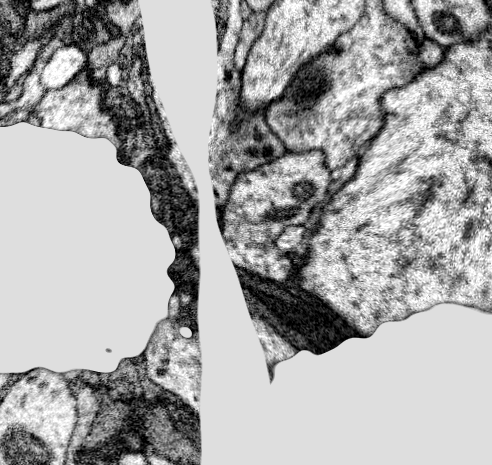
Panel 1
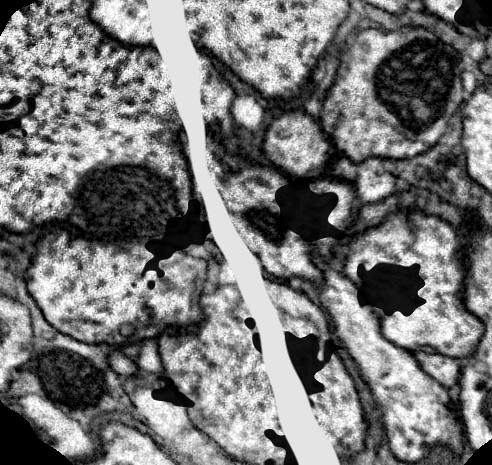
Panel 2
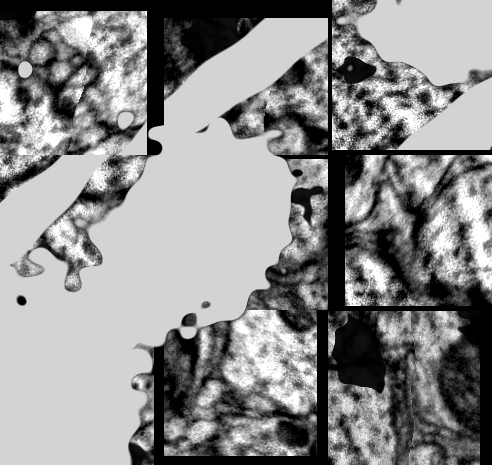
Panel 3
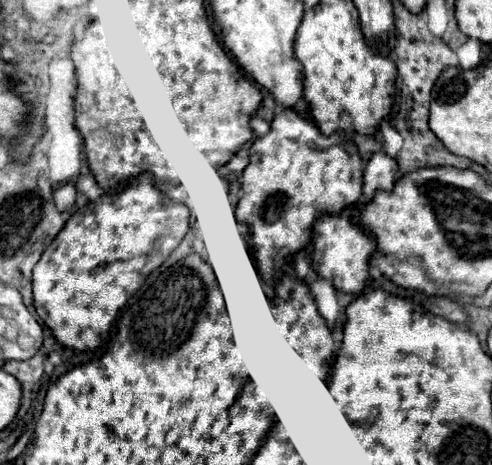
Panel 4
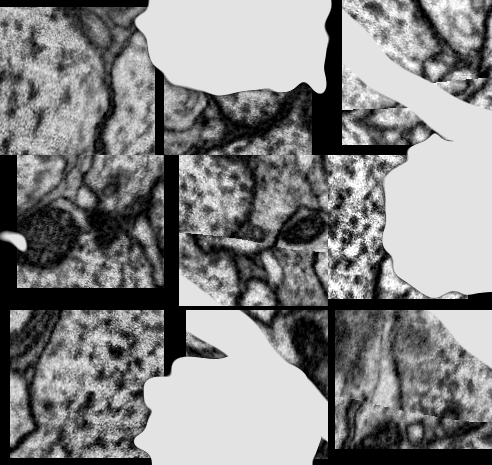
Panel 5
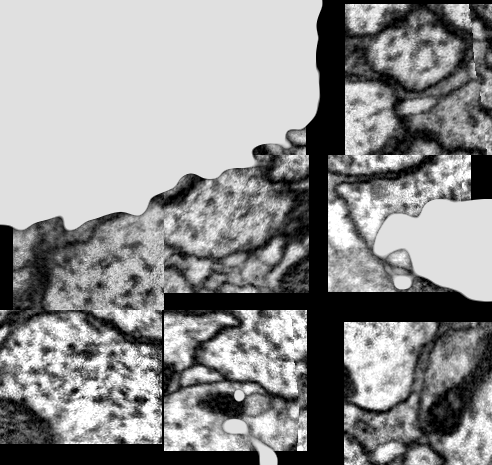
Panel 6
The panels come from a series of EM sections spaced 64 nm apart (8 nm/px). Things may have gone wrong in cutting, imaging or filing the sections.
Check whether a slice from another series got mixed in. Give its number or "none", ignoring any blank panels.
1

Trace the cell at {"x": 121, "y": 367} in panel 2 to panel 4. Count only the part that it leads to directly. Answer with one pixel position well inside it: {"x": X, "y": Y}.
{"x": 64, "y": 196}

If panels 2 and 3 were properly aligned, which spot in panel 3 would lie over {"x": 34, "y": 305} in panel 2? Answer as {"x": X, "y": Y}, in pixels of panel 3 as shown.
{"x": 438, "y": 189}

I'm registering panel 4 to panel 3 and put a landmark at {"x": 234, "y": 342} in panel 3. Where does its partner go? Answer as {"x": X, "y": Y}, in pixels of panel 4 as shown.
{"x": 476, "y": 159}

